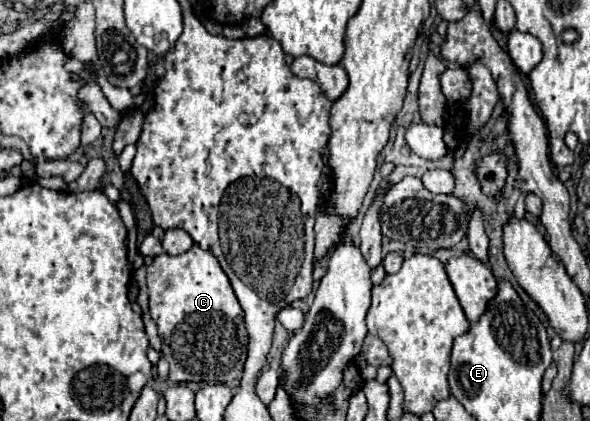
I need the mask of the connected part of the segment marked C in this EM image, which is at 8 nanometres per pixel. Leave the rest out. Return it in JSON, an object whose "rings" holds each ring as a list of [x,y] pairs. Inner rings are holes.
{"rings":[[[194,244],[188,252],[170,256],[162,252],[148,264],[148,312],[158,326],[162,338],[162,354],[170,362],[172,382],[220,382],[230,384],[242,376],[246,362],[248,334],[244,328],[244,312],[232,290],[232,284],[220,268],[216,256]]]}

